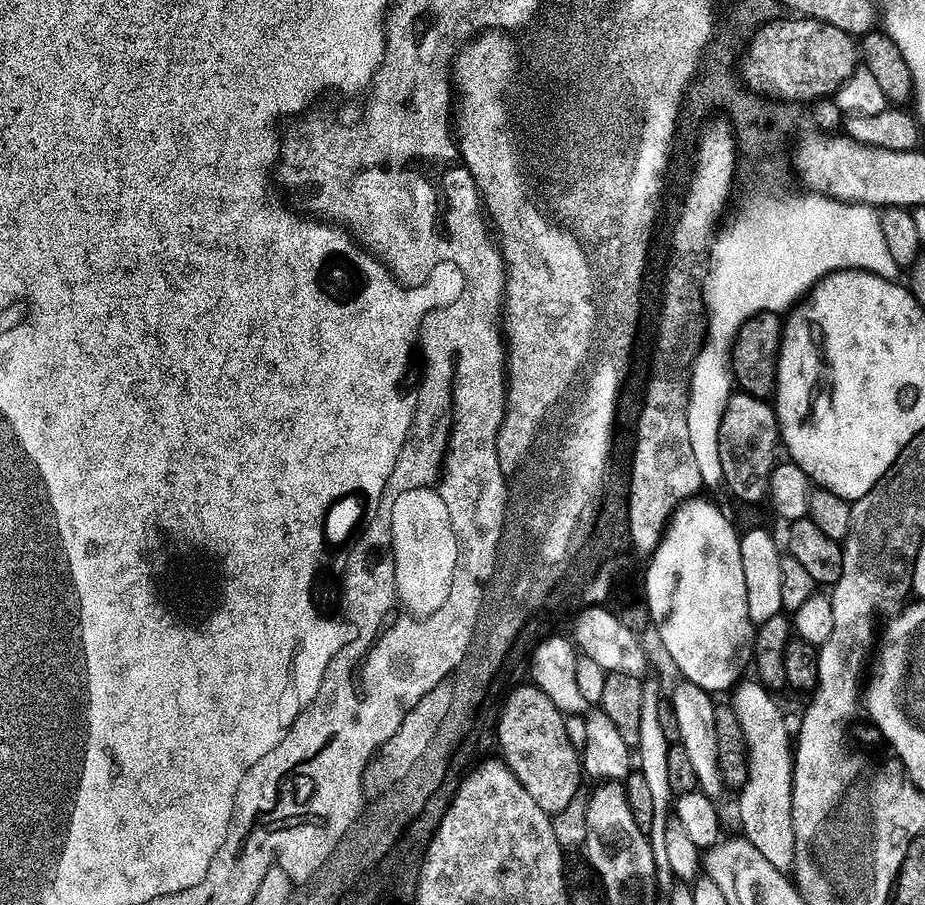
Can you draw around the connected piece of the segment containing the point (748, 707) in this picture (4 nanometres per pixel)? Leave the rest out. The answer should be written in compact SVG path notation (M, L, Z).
M741 683L731 693L730 705L737 715L745 735L748 760L748 777L739 789L740 828L742 836L753 844L778 870L787 873L796 863L796 839L792 821L792 757L794 740L788 736L788 724L784 712L776 705L777 698L761 683Z

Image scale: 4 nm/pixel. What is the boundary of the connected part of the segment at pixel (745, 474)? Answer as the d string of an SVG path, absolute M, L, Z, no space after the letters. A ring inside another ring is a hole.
M736 390L726 402L726 410L722 414L722 422L718 426L718 458L722 462L720 479L723 487L728 487L732 496L737 496L744 504L756 504L768 494L768 483L772 472L776 469L778 457L776 447L781 447L780 424L776 420L776 409L769 401L759 400L750 394Z

